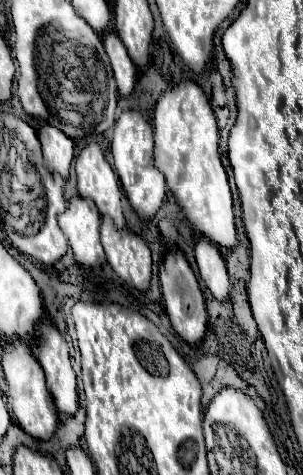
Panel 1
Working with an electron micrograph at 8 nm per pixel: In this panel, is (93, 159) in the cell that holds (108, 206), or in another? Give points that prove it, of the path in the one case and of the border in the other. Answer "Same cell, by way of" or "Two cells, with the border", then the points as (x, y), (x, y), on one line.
Same cell, by way of (96, 172)

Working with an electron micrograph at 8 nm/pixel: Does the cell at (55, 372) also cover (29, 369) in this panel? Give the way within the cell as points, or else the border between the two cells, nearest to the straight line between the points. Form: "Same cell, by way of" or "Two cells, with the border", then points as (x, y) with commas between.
Two cells, with the border (32, 345), (33, 354), (35, 354), (35, 358), (42, 366), (48, 391), (50, 391), (55, 408), (61, 416)

